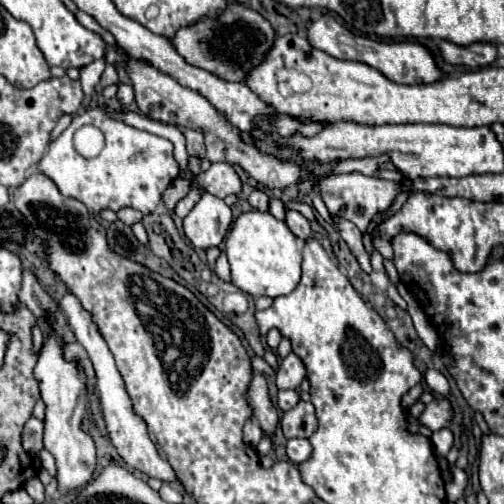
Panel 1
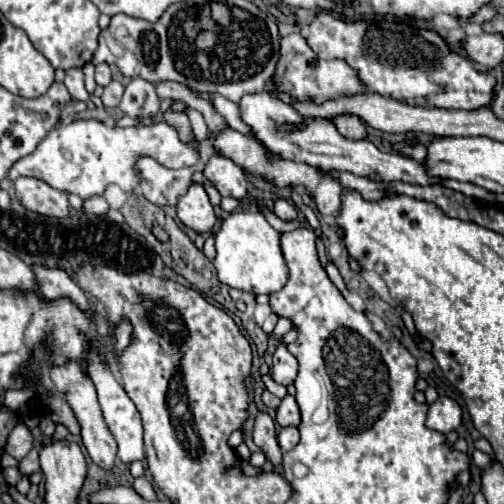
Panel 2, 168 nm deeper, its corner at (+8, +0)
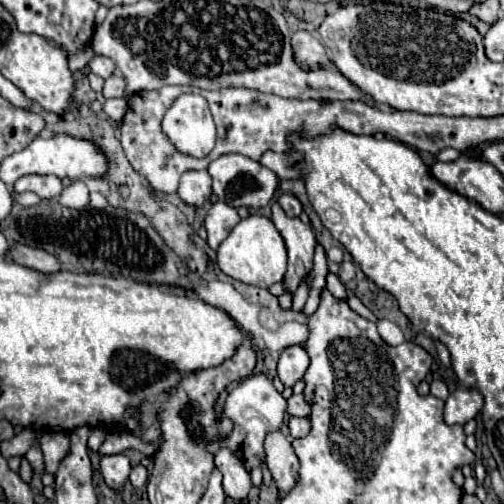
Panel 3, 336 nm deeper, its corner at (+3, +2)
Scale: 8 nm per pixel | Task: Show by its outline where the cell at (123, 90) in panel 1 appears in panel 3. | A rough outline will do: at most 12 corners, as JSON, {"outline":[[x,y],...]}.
{"outline":[[119,73],[105,79],[105,99],[125,95],[125,79]]}

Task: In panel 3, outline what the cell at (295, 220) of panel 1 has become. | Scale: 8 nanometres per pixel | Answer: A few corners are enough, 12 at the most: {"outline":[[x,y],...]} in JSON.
{"outline":[[283,193],[279,205],[289,217],[301,215],[301,203],[295,195]]}

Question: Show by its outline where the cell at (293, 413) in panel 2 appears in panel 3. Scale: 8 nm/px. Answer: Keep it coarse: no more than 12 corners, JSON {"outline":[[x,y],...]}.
{"outline":[[303,395],[287,399],[287,413],[293,417],[309,417],[311,407]]}

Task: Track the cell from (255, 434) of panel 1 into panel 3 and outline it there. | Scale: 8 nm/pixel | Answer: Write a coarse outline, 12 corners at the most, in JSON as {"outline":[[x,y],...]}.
{"outline":[[227,447],[217,451],[217,467],[229,497],[243,499],[251,475]]}

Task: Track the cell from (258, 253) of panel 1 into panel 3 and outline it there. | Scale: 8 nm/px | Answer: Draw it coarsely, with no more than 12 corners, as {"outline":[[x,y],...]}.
{"outline":[[241,219],[217,249],[219,269],[269,289],[287,271],[273,221]]}

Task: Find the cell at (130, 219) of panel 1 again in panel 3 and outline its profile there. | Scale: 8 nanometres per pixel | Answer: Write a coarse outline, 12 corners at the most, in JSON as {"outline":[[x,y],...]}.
{"outline":[[83,181],[63,189],[59,203],[71,209],[89,207]]}

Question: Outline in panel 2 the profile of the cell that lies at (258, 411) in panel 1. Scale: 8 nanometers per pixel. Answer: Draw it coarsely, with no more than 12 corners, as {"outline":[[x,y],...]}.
{"outline":[[258,413],[254,443],[278,467],[282,449],[268,413]]}

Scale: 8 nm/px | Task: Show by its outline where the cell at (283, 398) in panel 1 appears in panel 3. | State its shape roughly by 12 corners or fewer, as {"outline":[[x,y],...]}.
{"outline":[[265,375],[229,393],[225,441],[251,471],[265,457],[265,435],[281,427],[285,397]]}

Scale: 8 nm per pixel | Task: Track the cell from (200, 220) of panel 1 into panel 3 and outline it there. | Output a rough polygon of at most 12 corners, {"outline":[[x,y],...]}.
{"outline":[[187,171],[179,197],[191,207],[203,207],[211,197],[211,175]]}

